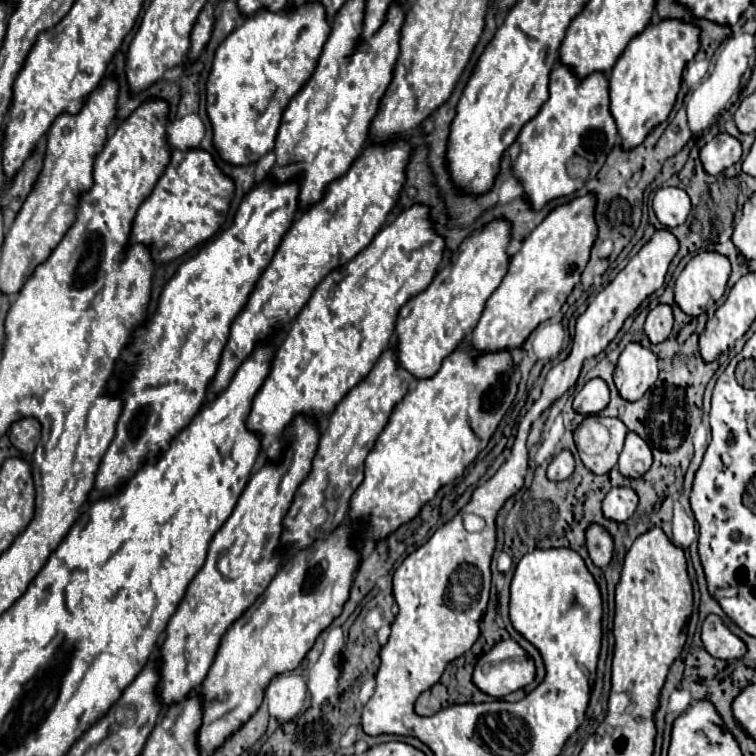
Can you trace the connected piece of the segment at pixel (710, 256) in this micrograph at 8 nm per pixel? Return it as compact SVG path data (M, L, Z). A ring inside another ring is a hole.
M700 253L688 261L674 285L674 299L678 307L698 317L708 311L726 291L730 277L730 263L720 253Z

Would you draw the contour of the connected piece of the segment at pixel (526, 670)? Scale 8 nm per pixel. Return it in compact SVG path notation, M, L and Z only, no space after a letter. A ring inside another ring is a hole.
M506 639L478 659L472 683L486 695L504 697L532 683L534 675L532 657L516 641Z

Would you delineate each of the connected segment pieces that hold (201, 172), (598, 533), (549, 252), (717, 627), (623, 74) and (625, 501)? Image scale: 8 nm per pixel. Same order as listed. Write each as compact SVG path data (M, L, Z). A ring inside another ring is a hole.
M174 149L166 171L136 213L130 243L148 245L154 263L168 263L198 243L208 241L222 227L234 199L234 191L234 181L220 171L208 151Z
M592 525L586 531L586 547L590 553L590 559L594 561L596 567L606 567L612 559L612 537L606 533L606 529Z
M586 193L582 197L576 197L564 205L554 207L546 219L524 239L520 251L512 257L506 277L502 279L500 287L492 293L492 297L486 301L486 309L480 317L480 323L476 325L472 333L472 343L478 349L486 351L498 351L504 347L522 347L522 343L528 339L528 335L546 319L554 317L560 307L566 303L568 295L572 293L574 285L580 283L580 273L590 261L592 245L598 237L598 225L596 225L596 193Z
M708 615L702 625L702 643L712 657L738 659L746 653L746 645L722 623L718 615Z
M662 19L658 23L650 23L642 33L638 33L628 47L624 49L624 53L618 57L616 65L610 71L610 113L616 119L618 125L618 133L622 137L622 147L630 149L636 147L644 141L644 137L652 131L654 125L662 123L668 119L678 89L680 89L680 81L682 81L682 71L686 67L686 63L690 59L694 59L694 55L700 49L700 27L694 23L688 23L684 19Z
M616 487L602 501L602 513L610 521L624 523L624 521L628 521L628 517L632 517L636 505L638 505L638 497L632 489Z

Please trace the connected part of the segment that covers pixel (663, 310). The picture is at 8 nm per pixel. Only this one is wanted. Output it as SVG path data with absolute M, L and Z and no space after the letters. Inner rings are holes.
M656 305L648 317L646 317L646 325L644 325L644 335L648 337L648 341L652 345L662 343L668 339L670 331L674 325L674 317L668 305Z

